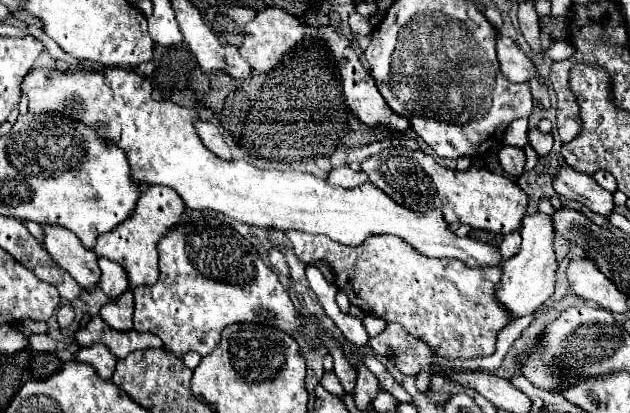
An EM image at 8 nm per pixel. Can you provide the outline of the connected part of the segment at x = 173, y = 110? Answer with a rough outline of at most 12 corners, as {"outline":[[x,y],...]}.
{"outline":[[32,68],[32,114],[120,146],[138,184],[190,210],[360,246],[500,264],[366,182],[226,162],[194,108],[152,100],[124,68]]}

